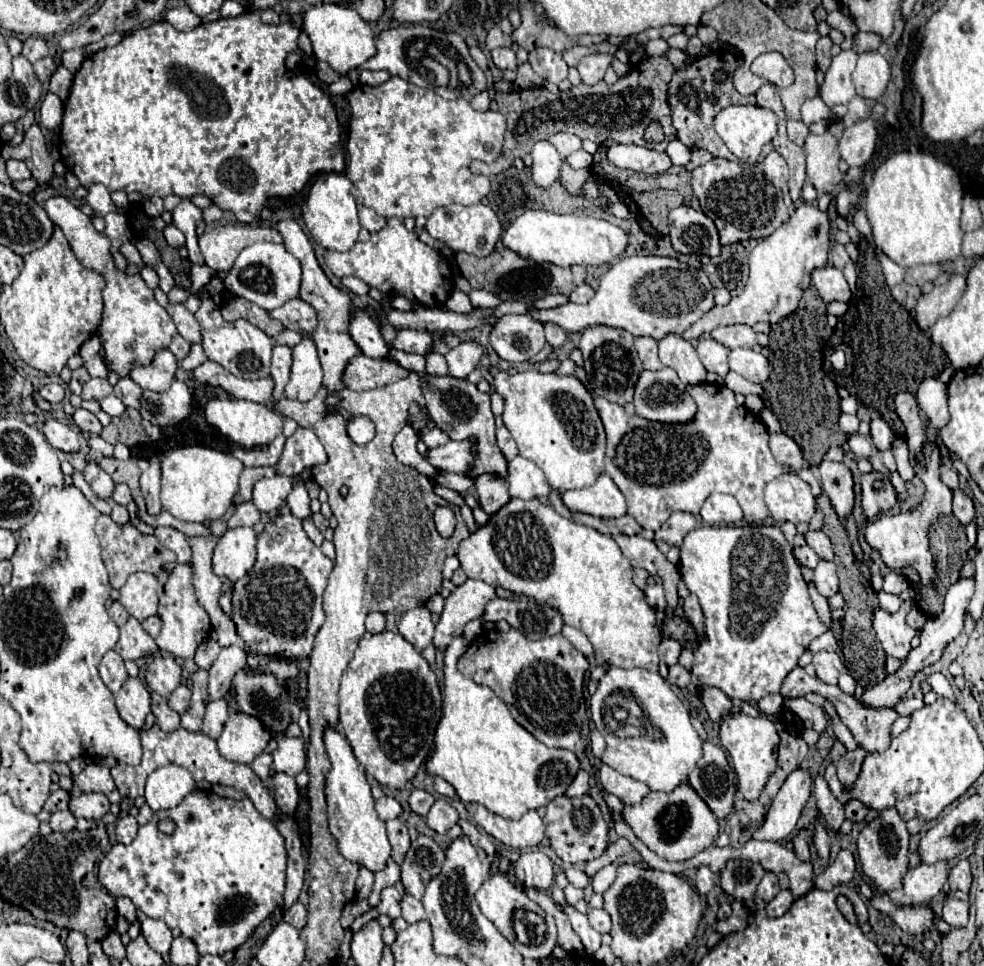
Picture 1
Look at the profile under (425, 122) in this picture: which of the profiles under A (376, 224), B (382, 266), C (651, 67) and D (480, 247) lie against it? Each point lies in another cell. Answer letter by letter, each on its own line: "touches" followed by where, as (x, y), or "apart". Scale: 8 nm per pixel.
A: touches (373, 209)
B: touches (396, 217)
C: touches (503, 135)
D: touches (450, 203)

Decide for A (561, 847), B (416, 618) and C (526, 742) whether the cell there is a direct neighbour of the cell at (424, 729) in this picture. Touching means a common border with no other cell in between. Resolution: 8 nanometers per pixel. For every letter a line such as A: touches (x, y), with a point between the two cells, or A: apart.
A: apart
B: touches (409, 641)
C: touches (436, 727)

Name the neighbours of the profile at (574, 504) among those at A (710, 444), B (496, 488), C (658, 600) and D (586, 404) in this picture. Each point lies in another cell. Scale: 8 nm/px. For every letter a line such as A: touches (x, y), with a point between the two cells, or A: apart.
A: touches (617, 487)
B: apart
C: apart
D: touches (582, 487)

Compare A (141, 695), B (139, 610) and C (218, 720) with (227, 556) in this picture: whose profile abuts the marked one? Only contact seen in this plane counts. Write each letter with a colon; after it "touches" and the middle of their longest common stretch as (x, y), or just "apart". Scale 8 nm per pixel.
A: apart
B: apart
C: apart

